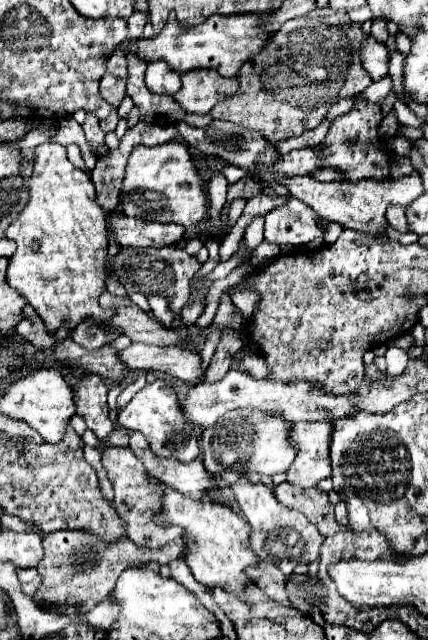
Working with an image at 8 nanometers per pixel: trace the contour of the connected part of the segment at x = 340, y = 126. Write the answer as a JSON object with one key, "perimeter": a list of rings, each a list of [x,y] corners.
{"perimeter":[[[357,95],[355,105],[349,113],[343,117],[337,117],[331,121],[327,137],[321,141],[323,149],[319,147],[307,147],[307,149],[295,149],[289,155],[283,155],[273,164],[273,171],[283,173],[287,176],[305,176],[313,173],[315,169],[335,169],[345,175],[347,181],[355,183],[365,177],[385,181],[389,179],[389,165],[391,165],[391,155],[387,149],[381,145],[383,137],[379,135],[379,125],[383,121],[381,113],[381,103],[369,103],[361,95]]]}

